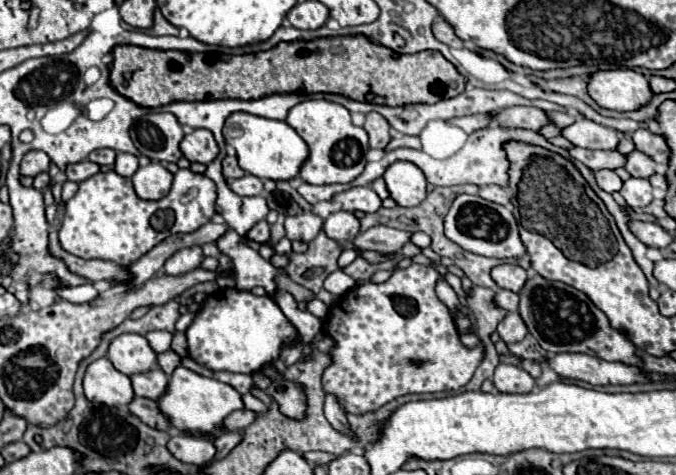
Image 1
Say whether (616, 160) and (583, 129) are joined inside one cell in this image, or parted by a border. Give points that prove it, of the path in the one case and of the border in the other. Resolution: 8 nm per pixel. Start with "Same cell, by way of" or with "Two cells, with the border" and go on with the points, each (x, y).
Two cells, with the border (574, 146), (586, 150), (617, 150)

